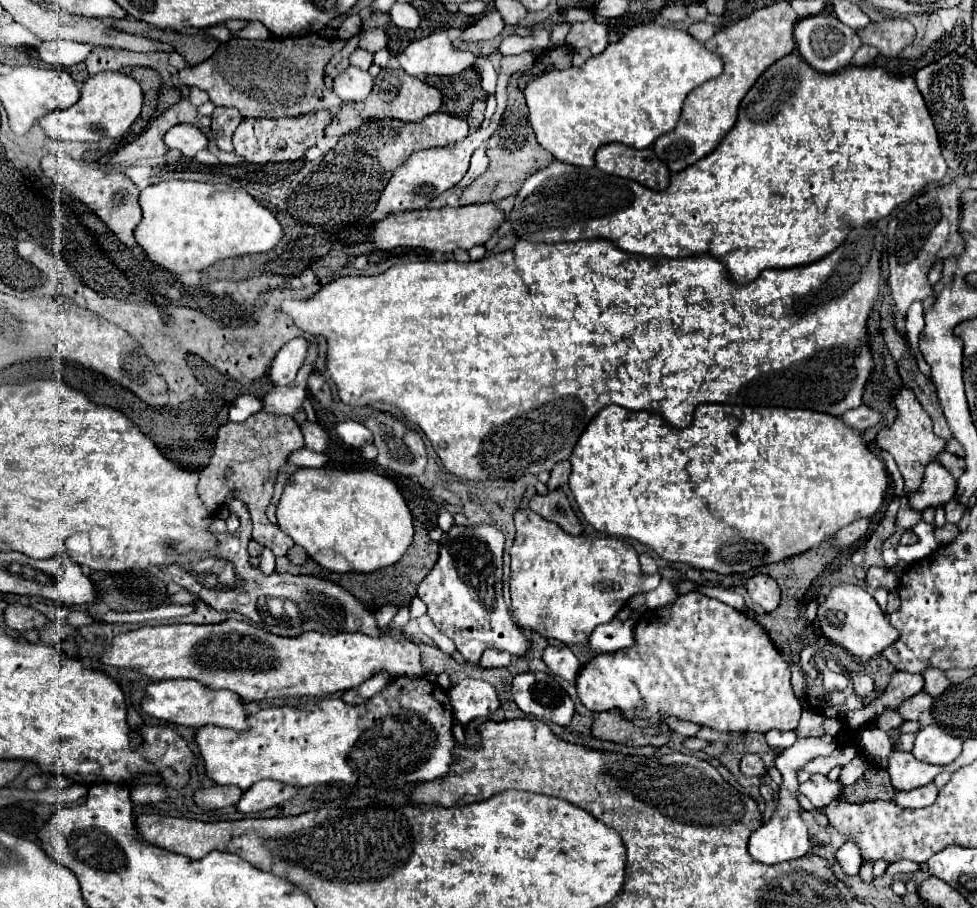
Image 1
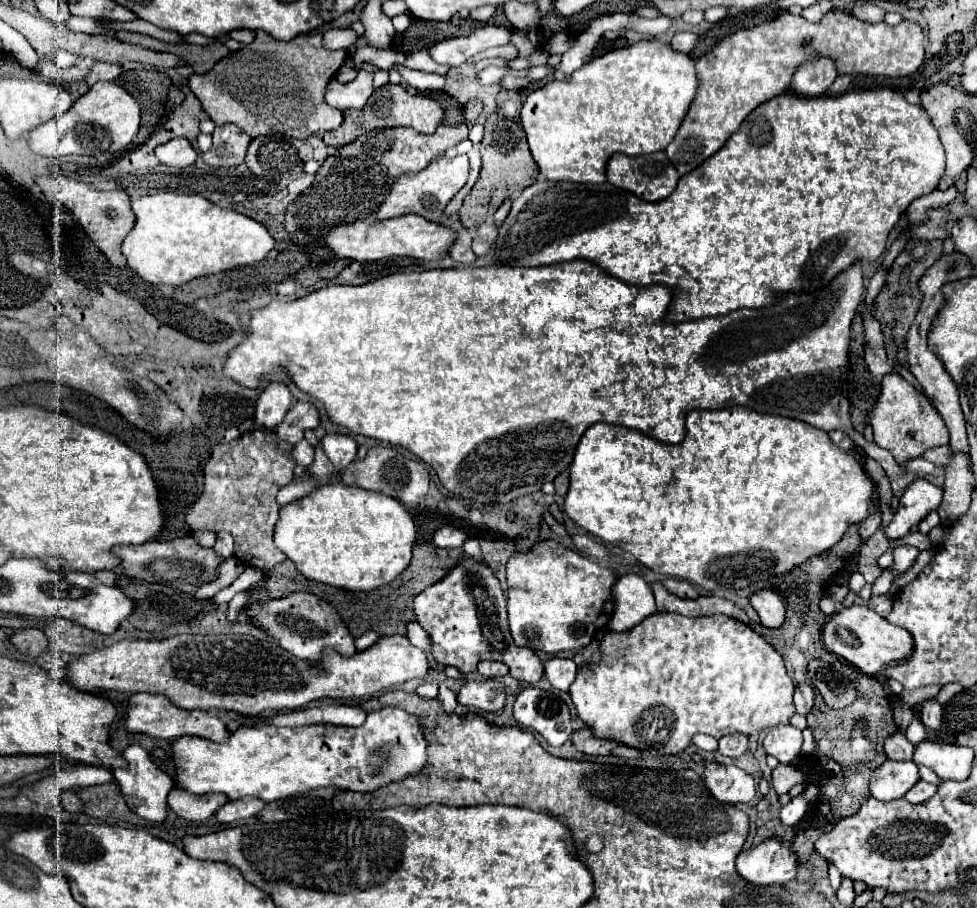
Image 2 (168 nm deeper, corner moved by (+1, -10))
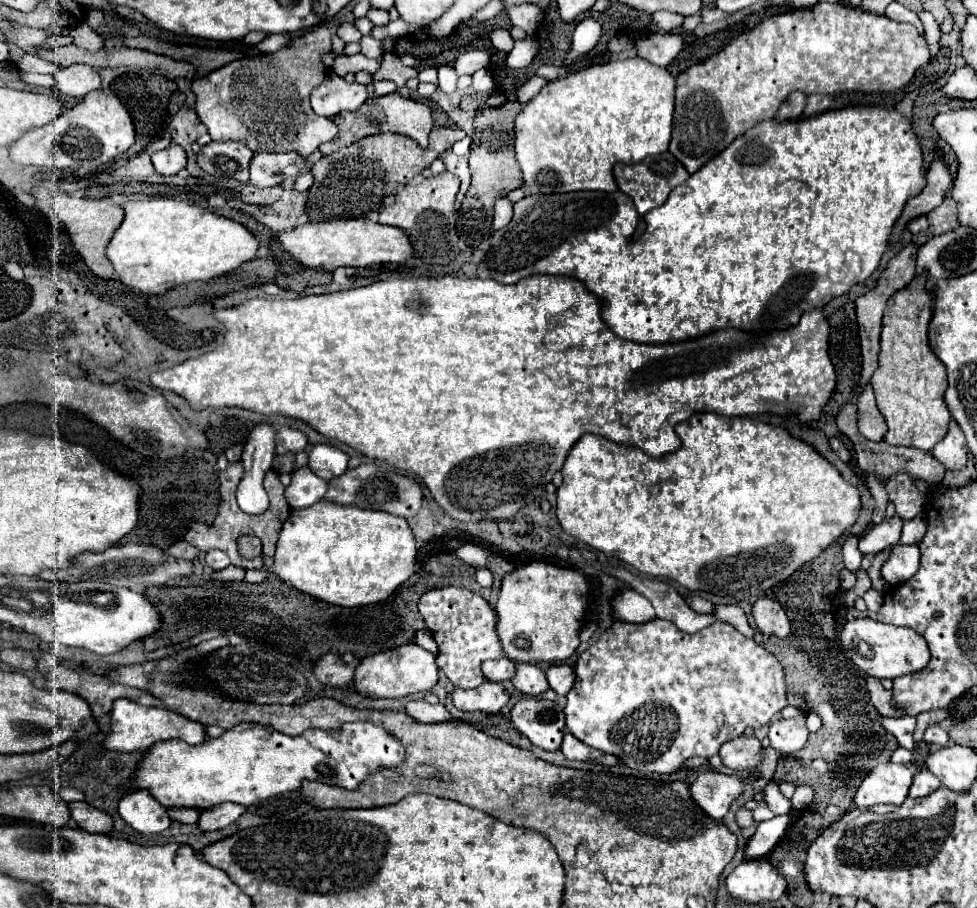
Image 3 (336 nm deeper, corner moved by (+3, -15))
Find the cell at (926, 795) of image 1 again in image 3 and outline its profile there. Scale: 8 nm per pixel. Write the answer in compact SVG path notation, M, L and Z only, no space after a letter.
M920 771L920 773L914 775L914 783L910 787L910 795L908 797L912 797L912 799L926 797L932 791L936 791L940 785L942 783L940 783L940 779L936 779L936 775L932 775L930 771Z

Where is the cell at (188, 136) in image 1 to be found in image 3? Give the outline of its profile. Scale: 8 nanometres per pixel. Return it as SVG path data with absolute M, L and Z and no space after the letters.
M170 145L152 155L152 165L162 175L178 175L186 167L186 151L180 145Z

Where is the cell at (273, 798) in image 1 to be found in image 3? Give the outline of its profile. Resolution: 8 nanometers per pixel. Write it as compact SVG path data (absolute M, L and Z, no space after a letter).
M222 803L222 805L216 805L212 809L202 811L200 813L200 819L198 819L198 825L204 831L224 829L224 827L232 825L244 813L246 813L246 807L244 805L238 805L238 803Z

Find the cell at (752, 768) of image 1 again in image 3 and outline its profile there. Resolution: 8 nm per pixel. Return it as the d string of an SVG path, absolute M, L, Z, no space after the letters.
M704 771L690 785L694 801L716 821L720 821L730 805L744 793L744 783L736 775Z

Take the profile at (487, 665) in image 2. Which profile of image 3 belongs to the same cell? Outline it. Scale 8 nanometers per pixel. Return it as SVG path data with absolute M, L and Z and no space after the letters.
M496 659L496 661L484 661L482 673L488 681L508 681L514 677L514 663L510 659Z

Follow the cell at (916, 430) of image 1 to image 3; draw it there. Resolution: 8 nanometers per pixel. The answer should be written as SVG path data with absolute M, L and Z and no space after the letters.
M926 275L914 277L908 287L892 295L882 319L880 365L870 383L876 393L876 405L888 423L886 441L890 445L916 447L932 451L932 447L948 433L950 411L944 403L946 371L928 343L928 321L932 317L932 297L926 291Z

